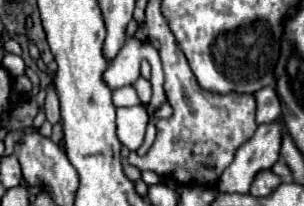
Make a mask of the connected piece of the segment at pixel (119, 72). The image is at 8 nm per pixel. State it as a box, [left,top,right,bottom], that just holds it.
[104,37,167,115]

